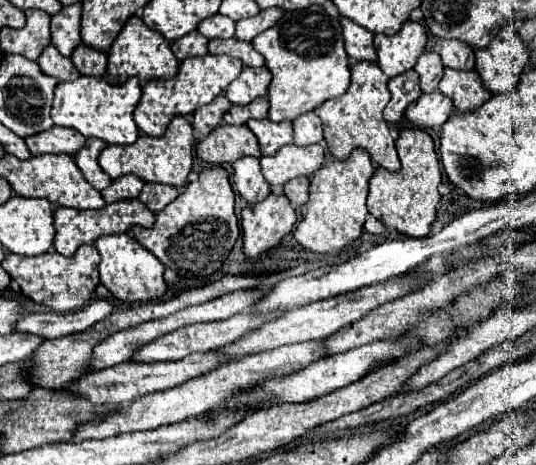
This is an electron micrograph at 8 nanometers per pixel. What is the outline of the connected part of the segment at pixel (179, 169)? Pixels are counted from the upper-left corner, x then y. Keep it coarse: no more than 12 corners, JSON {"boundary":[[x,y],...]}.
{"boundary":[[171,119],[165,135],[107,145],[111,179],[133,173],[181,187],[193,165],[193,127]]}

